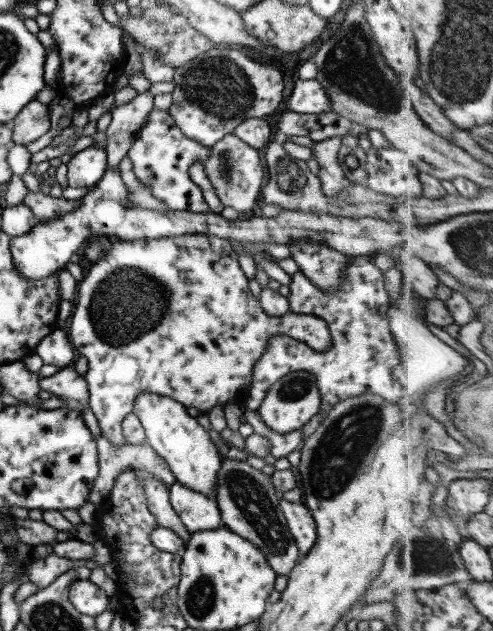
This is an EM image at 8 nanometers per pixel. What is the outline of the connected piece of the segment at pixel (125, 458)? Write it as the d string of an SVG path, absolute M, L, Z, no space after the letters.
M101 432L96 437L95 443L98 472L97 476L95 476L95 480L93 480L93 486L89 489L88 500L98 512L109 490L112 488L115 475L118 475L123 469L139 468L139 470L145 470L145 472L149 472L151 476L155 476L157 480L161 480L163 484L167 484L167 487L176 482L175 476L173 476L173 472L169 470L167 462L160 456L157 456L155 451L148 445L129 445L125 443L122 446L114 446L107 438L101 435Z

